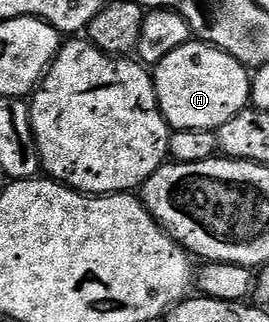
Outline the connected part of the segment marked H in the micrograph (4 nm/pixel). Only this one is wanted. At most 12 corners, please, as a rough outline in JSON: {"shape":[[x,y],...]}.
{"shape":[[188,40],[158,59],[172,131],[218,131],[251,102],[248,67]]}

